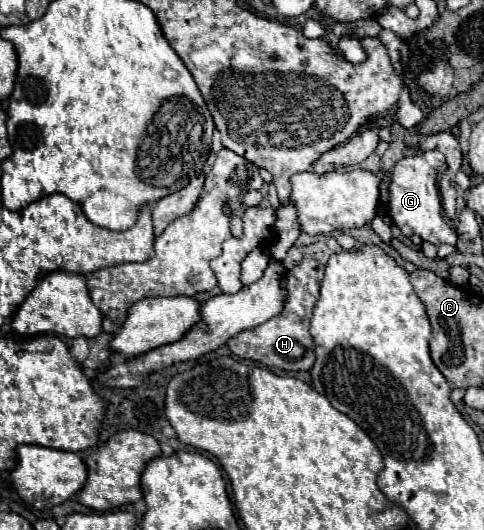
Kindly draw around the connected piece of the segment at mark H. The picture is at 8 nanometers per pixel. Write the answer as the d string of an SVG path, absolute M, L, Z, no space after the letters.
M304 258L286 276L284 288L288 294L286 294L282 312L268 322L264 322L256 328L244 330L238 336L230 338L228 348L240 358L254 360L268 368L280 368L286 372L310 370L310 366L314 366L314 338L310 336L308 326L310 326L310 318L312 318L314 302L318 298L322 278L324 278L324 264L320 264L318 260L312 260L312 258Z

